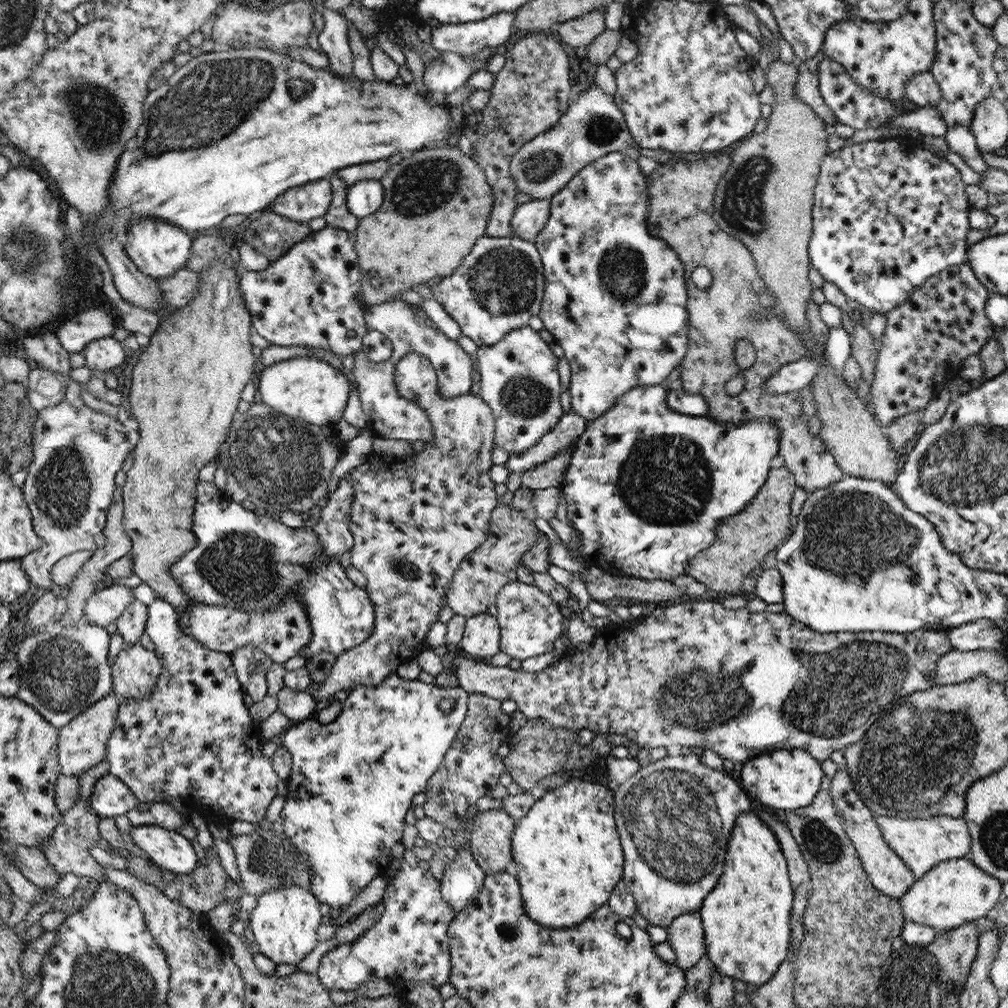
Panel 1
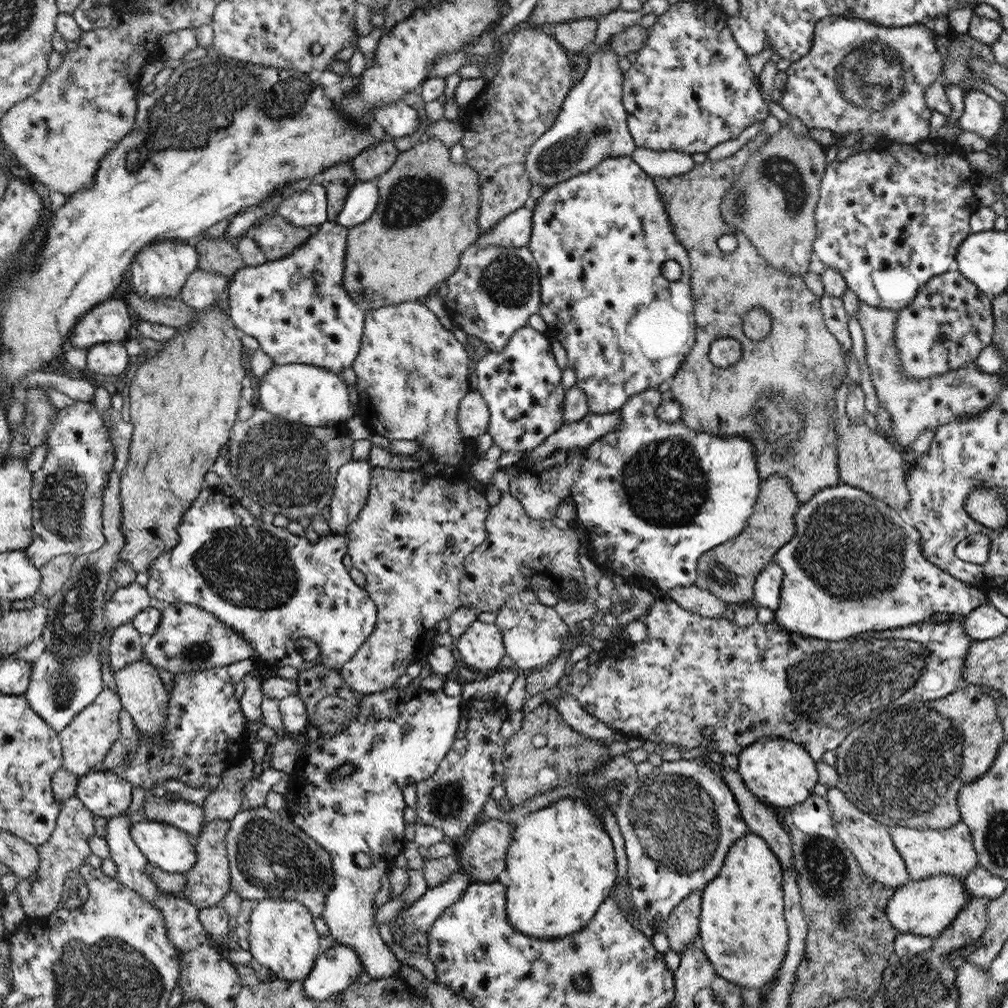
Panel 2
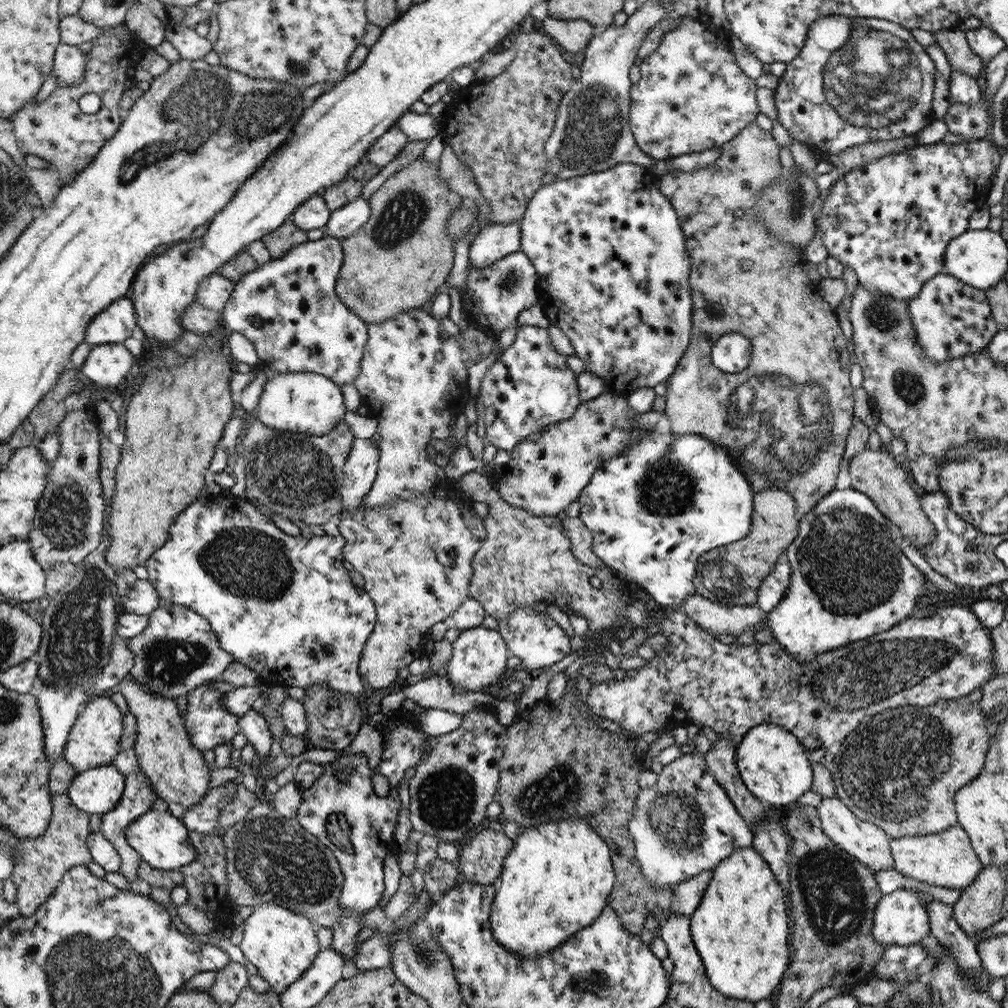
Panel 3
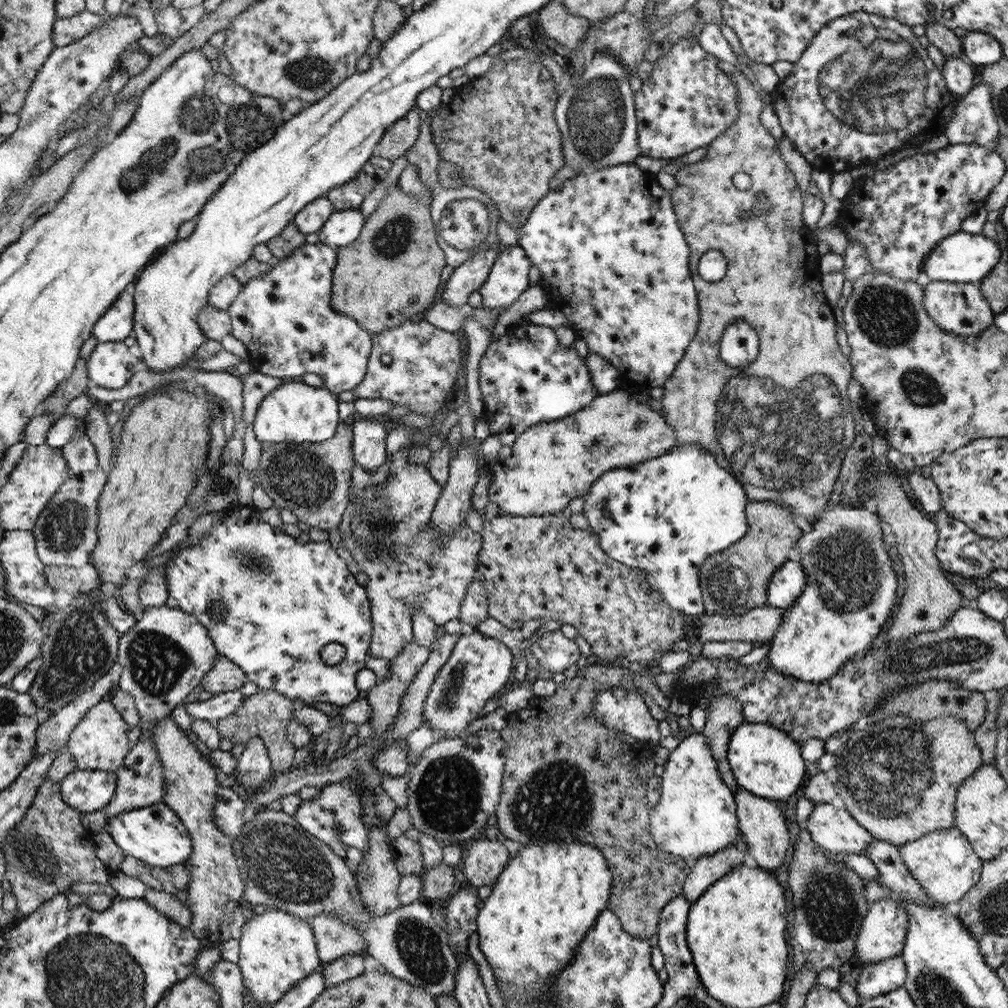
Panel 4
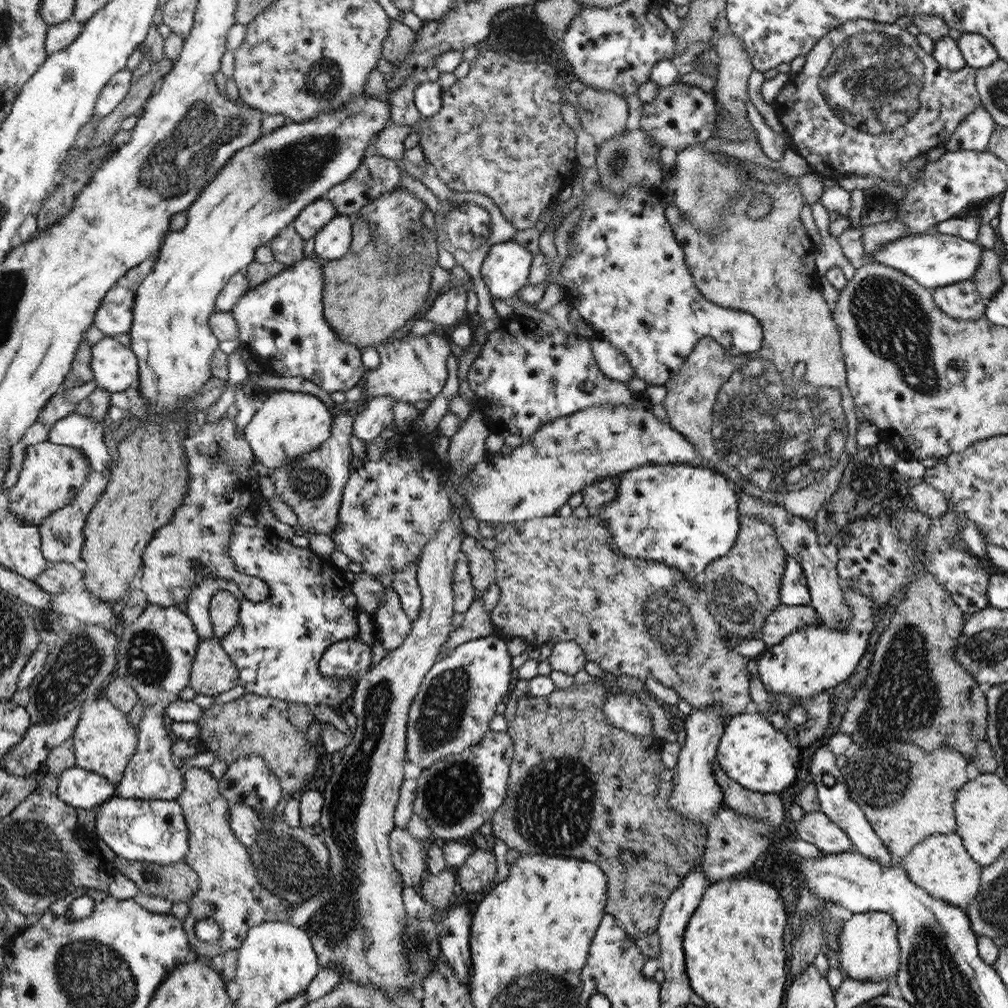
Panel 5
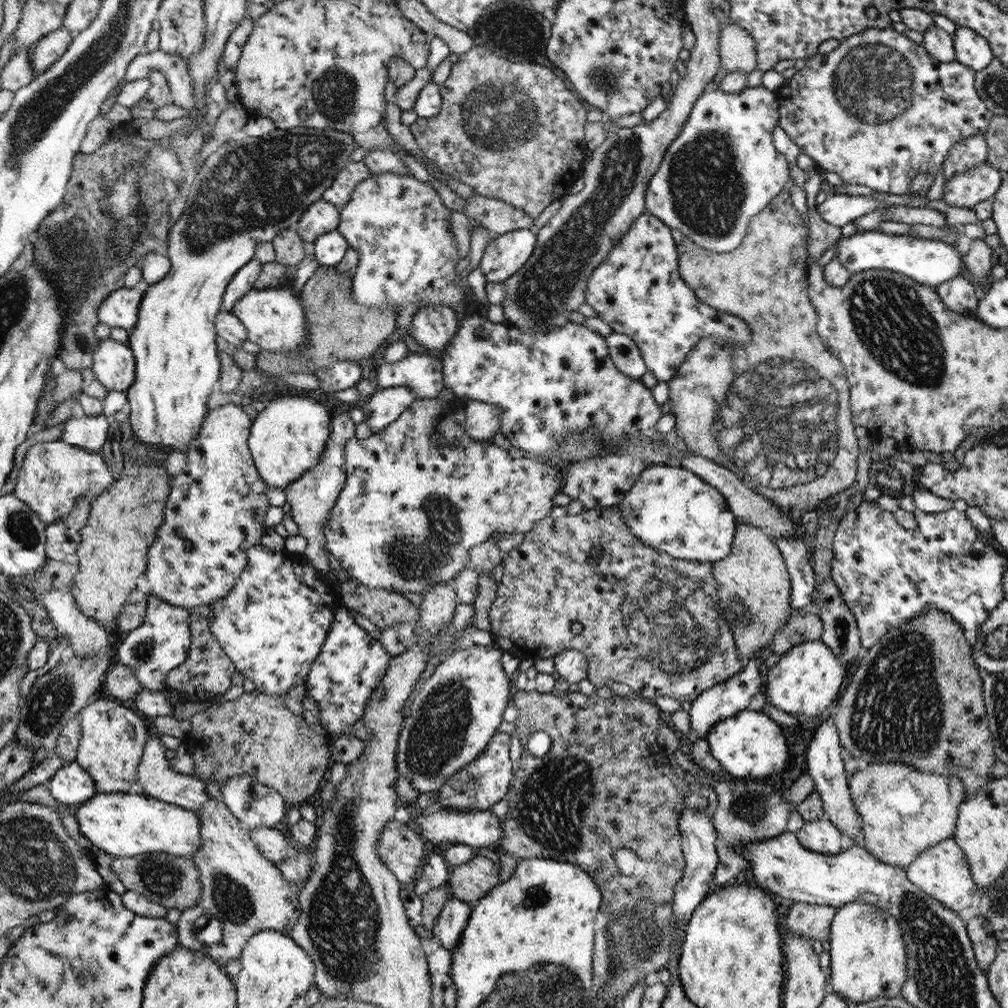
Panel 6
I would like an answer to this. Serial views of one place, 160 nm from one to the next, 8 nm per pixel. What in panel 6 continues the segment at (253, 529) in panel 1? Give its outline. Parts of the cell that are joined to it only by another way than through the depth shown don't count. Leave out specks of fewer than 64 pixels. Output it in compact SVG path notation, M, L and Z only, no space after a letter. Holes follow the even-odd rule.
M258 543L249 551L247 567L244 568L231 594L222 600L217 600L214 604L210 604L210 608L214 609L214 617L211 617L211 615L208 617L211 622L211 631L219 639L219 644L226 650L227 656L231 657L236 663L236 668L240 669L240 673L256 684L256 690L262 691L267 695L285 696L290 691L290 688L296 685L305 686L308 674L316 658L321 654L323 644L326 642L332 624L335 622L335 610L343 605L340 591L326 578L327 572L320 572L304 555L293 554L287 549L286 552L274 552L267 545Z

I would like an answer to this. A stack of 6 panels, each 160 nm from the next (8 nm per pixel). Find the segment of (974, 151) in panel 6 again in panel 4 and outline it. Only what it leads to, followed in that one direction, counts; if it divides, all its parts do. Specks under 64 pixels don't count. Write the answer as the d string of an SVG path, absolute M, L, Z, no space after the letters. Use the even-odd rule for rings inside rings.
M984 83L959 98L946 130L949 144L988 146L999 135L998 117L992 104L992 89Z

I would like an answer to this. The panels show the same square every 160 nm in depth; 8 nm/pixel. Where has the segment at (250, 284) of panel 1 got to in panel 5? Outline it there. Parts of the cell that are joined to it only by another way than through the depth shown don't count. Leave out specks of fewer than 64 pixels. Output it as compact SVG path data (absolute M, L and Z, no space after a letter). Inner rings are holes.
M316 254L305 255L302 260L288 265L286 270L273 276L270 280L249 288L244 296L238 299L231 313L239 323L238 340L242 348L246 348L265 372L275 376L302 376L320 385L328 393L338 390L350 390L356 384L362 383L367 368L362 363L362 348L350 341L340 340L338 333L326 319L323 304L323 268L325 261Z

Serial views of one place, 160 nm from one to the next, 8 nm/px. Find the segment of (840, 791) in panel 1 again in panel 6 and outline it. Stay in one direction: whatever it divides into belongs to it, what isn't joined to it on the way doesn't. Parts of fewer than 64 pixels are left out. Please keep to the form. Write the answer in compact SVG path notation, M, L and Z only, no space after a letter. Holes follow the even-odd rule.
M827 819L805 822L795 835L812 852L832 856L844 850L840 847L842 833Z

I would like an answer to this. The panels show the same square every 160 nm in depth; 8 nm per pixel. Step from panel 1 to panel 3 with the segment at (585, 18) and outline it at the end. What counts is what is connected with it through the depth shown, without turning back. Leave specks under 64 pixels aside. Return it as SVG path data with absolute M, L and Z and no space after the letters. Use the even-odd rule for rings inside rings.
M546 16L542 24L548 35L568 52L584 52L594 36L592 32L595 26L582 20L556 20L556 18Z

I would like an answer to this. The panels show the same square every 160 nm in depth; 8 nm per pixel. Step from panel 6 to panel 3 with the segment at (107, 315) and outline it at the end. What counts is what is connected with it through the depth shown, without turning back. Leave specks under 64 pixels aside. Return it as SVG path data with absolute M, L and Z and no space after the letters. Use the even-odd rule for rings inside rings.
M120 299L111 304L104 312L101 312L89 326L86 342L94 346L103 344L120 344L126 342L128 338L132 338L132 330L136 328L136 314L134 314L132 299Z

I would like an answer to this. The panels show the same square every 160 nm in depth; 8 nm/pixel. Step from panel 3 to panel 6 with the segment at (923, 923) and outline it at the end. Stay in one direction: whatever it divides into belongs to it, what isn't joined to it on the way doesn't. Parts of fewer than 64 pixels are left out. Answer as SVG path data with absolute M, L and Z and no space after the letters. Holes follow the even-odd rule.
M854 900L852 904L844 904L838 908L830 928L830 973L832 974L832 990L843 996L850 1007L867 1003L877 998L900 996L904 983L907 983L907 948L903 940L903 932L899 922L887 910L876 905L864 904L862 900Z

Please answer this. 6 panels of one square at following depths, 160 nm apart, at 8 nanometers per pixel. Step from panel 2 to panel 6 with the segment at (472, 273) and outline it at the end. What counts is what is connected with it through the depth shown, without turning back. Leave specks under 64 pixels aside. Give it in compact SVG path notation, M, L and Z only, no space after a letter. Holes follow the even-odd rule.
M521 229L507 232L503 235L494 235L490 245L485 248L481 259L480 268L487 282L498 282L503 284L512 278L527 264L527 260L534 254L538 246L538 236L529 229Z

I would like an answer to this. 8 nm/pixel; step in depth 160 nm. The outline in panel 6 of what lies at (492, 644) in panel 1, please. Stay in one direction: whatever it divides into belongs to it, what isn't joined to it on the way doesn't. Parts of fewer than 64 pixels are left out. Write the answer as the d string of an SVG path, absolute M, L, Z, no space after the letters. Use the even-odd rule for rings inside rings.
M472 645L458 649L446 656L422 685L412 700L410 714L403 720L398 742L399 774L421 793L435 792L450 780L461 768L482 754L492 737L502 725L502 714L508 706L510 680L500 666L500 648L496 646Z

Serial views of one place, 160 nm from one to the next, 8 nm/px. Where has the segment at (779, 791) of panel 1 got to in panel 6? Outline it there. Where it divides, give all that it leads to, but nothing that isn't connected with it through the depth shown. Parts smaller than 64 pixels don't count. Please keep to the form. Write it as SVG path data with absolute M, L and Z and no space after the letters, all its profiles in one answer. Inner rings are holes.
M744 710L722 719L708 734L707 741L723 772L737 779L769 779L790 765L788 744L782 728L762 711Z

